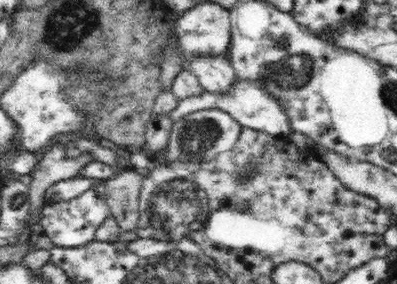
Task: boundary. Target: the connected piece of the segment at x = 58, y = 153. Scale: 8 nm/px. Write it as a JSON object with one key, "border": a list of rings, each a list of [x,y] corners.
{"border":[[[54,145],[47,149],[41,161],[33,171],[29,185],[29,198],[32,211],[45,204],[48,196],[45,193],[48,184],[62,181],[63,179],[80,175],[81,165],[94,159],[94,151],[84,151],[75,159],[68,157],[62,145]]]}

